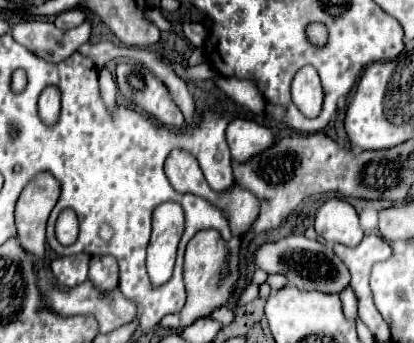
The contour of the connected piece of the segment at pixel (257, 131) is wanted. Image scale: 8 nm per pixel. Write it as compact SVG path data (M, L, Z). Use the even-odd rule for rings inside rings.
M233 119L227 127L227 143L233 161L249 161L273 145L273 133L255 121Z

